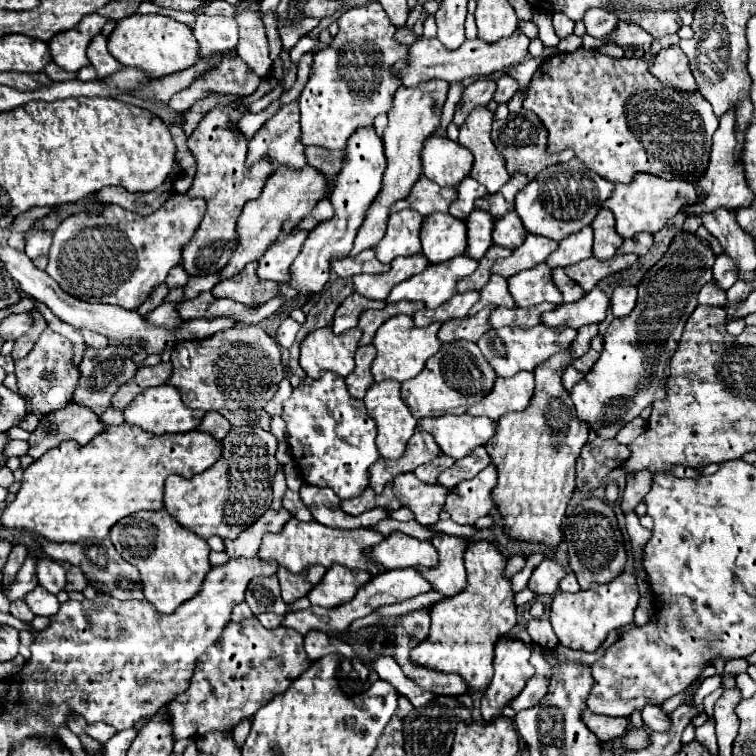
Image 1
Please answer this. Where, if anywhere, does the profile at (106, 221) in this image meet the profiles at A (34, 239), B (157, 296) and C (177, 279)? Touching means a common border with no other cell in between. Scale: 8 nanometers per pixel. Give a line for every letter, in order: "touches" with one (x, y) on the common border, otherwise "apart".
A: touches (51, 243)
B: touches (149, 295)
C: touches (170, 270)

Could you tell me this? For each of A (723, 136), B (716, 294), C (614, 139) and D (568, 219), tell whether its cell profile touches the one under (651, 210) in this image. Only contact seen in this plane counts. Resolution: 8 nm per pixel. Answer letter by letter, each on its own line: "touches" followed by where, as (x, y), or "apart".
A: touches (691, 204)
B: apart
C: touches (655, 175)
D: touches (610, 196)

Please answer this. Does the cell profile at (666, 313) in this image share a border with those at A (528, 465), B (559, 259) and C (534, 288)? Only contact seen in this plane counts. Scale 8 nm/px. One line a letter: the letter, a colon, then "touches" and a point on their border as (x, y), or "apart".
A: touches (576, 412)
B: apart
C: apart

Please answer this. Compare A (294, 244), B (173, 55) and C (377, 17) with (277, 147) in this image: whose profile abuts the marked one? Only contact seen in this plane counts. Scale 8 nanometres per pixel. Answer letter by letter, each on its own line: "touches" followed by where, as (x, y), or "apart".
A: apart
B: apart
C: touches (300, 124)

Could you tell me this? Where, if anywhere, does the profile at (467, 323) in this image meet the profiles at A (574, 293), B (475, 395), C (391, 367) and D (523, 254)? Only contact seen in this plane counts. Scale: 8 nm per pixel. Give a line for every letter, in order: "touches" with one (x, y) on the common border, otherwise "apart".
A: apart
B: touches (460, 339)
C: touches (437, 334)
D: apart

